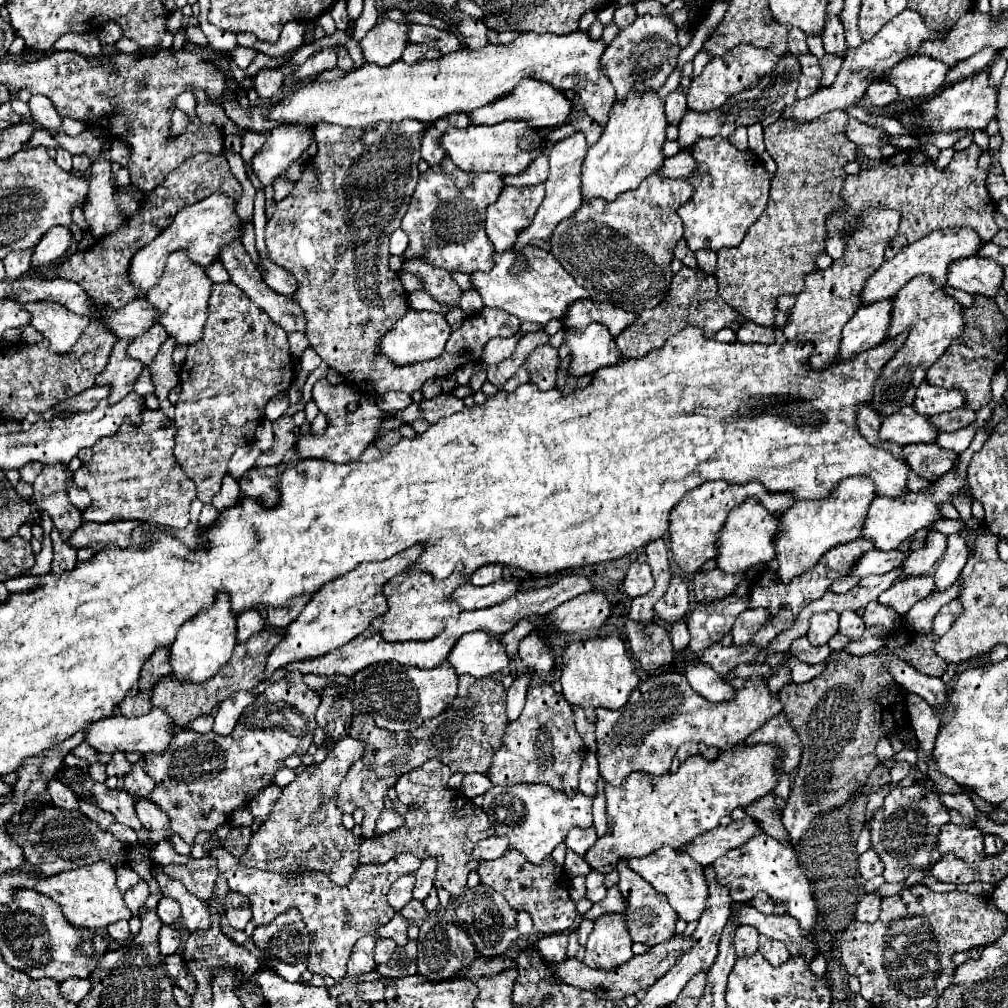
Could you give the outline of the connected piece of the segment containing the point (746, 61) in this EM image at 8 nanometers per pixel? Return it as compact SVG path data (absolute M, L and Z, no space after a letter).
M740 44L734 50L730 50L726 56L720 56L720 58L714 56L708 62L708 66L702 70L702 74L692 80L692 84L688 88L688 94L686 94L687 106L690 110L697 112L716 110L730 96L734 96L742 90L748 90L750 86L756 86L760 82L760 78L772 74L776 64L778 64L776 54L772 54L770 50L754 48L750 44Z

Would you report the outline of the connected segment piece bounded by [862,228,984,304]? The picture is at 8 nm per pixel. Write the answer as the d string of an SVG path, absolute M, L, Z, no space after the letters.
M954 228L936 230L934 234L902 248L894 258L886 260L880 266L880 270L876 274L872 274L870 280L866 282L866 288L862 292L862 304L878 302L882 298L892 298L906 282L910 282L914 276L920 276L920 274L928 274L928 276L932 276L932 280L938 286L946 286L946 270L948 270L950 262L976 254L976 250L980 250L982 244L984 244L984 240L978 238L976 230L954 230Z

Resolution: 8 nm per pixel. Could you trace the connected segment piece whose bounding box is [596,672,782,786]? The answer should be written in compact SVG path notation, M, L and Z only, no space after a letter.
M662 672L656 676L650 676L640 684L640 690L634 690L632 696L628 698L626 706L620 710L608 710L608 708L598 708L596 710L596 738L598 738L598 764L600 764L600 774L604 780L612 786L618 786L630 772L634 770L644 770L650 774L666 774L670 770L670 762L678 750L680 744L684 742L704 742L706 746L716 746L718 750L726 750L732 744L746 740L752 732L758 730L766 720L782 712L782 702L778 694L772 694L768 688L768 682L760 674L752 674L750 678L744 680L744 688L736 690L732 702L706 702L700 694L692 690L692 686L686 682L686 676L680 672Z

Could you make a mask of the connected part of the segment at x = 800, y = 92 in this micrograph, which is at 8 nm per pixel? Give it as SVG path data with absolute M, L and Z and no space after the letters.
M800 76L798 90L796 90L796 96L798 96L798 98L808 98L808 96L812 96L816 90L818 90L818 80L816 80L816 78Z

